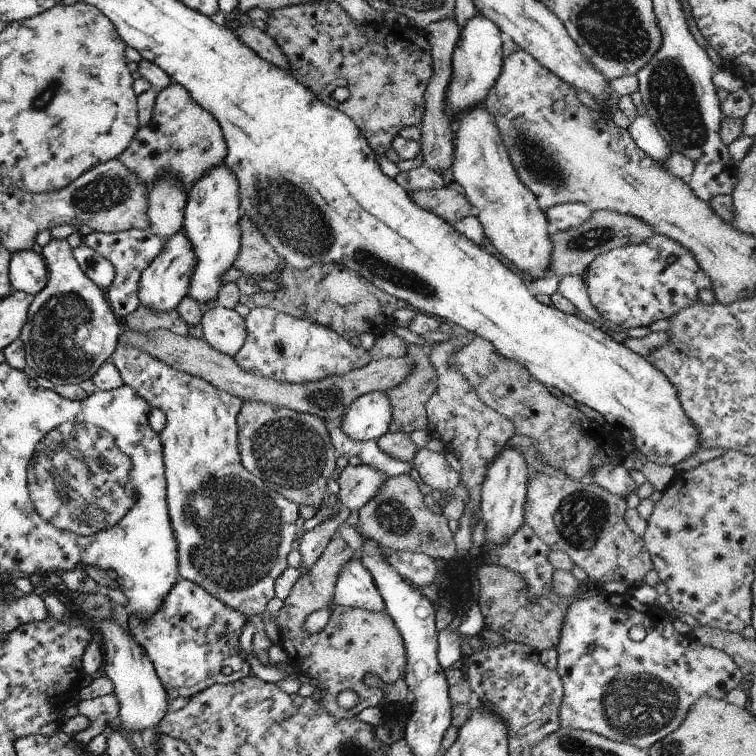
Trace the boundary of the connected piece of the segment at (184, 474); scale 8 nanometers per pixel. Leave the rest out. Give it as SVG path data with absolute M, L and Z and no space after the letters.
M117 344L116 349L111 354L111 358L111 363L115 365L124 384L136 391L150 408L157 408L157 410L161 410L165 414L165 424L163 429L158 432L158 437L162 446L162 463L166 482L166 507L172 533L175 536L175 540L177 540L178 578L187 579L198 584L203 590L211 594L212 597L217 597L224 605L238 610L245 616L250 614L254 617L257 616L266 608L267 601L274 596L274 580L286 569L285 556L289 554L292 548L295 548L293 542L300 531L295 527L295 520L298 517L297 505L289 502L287 498L281 497L279 493L273 492L265 482L251 474L248 470L245 470L241 464L236 441L236 416L242 405L240 398L211 386L211 383L202 378L175 370L169 365L163 364L156 358L149 356L147 353L142 353L128 345L122 347Z

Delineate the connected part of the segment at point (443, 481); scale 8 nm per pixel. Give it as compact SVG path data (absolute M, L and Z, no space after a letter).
M418 448L412 458L411 468L416 480L427 484L436 496L450 492L459 482L458 472L447 463L444 452Z

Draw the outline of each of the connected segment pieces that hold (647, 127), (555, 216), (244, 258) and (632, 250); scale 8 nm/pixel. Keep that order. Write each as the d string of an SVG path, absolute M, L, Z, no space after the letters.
M646 114L636 116L626 129L640 150L655 162L662 164L671 152L667 142L663 140L662 135L655 128L654 122Z
M561 203L544 211L551 232L578 227L589 220L592 210L581 203Z
M241 215L238 223L240 245L232 267L240 270L244 276L255 274L271 277L277 274L277 266L282 266L280 256L247 215Z
M653 235L638 245L619 247L595 256L585 269L584 280L592 307L605 320L623 329L648 327L652 322L670 319L677 311L691 306L698 300L699 289L712 288L710 278L699 268L695 257L676 240L665 235Z

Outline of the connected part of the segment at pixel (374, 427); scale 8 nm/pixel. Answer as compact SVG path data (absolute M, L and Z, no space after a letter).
M371 391L354 398L341 416L341 432L356 441L375 441L387 433L392 406L384 392Z

